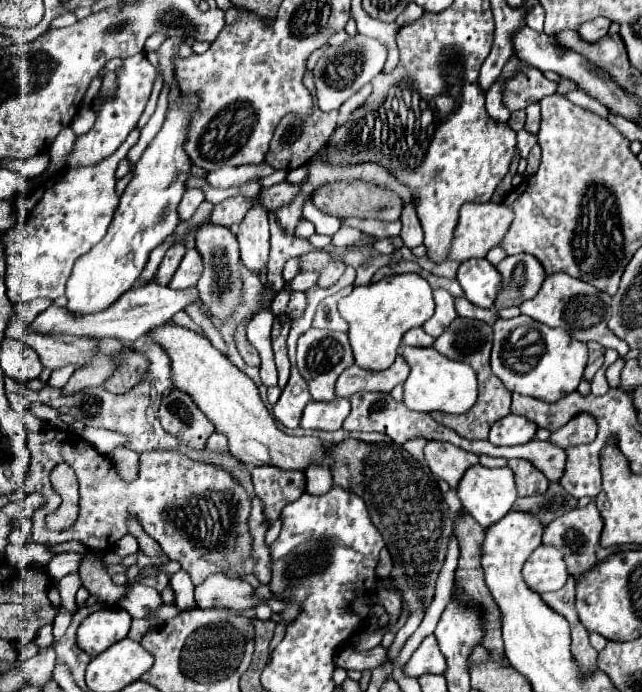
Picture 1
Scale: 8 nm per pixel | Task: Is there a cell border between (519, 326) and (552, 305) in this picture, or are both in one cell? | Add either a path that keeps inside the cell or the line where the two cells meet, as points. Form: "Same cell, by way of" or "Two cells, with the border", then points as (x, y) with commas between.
Two cells, with the border (522, 314), (528, 315), (528, 317), (536, 319), (536, 321), (548, 327), (565, 329), (574, 339), (586, 344)

